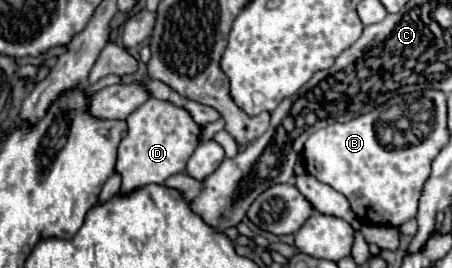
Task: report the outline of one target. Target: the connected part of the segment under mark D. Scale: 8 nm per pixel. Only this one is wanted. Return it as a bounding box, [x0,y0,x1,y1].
[116,97,200,193]

